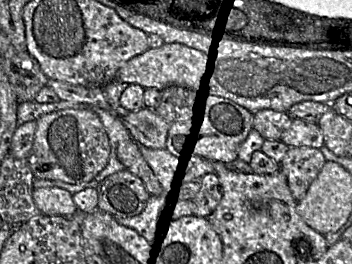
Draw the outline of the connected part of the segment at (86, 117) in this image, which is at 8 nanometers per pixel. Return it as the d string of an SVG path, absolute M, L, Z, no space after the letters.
M65 109L46 113L36 120L33 146L26 158L36 178L86 183L106 167L111 142L99 117L89 109Z

